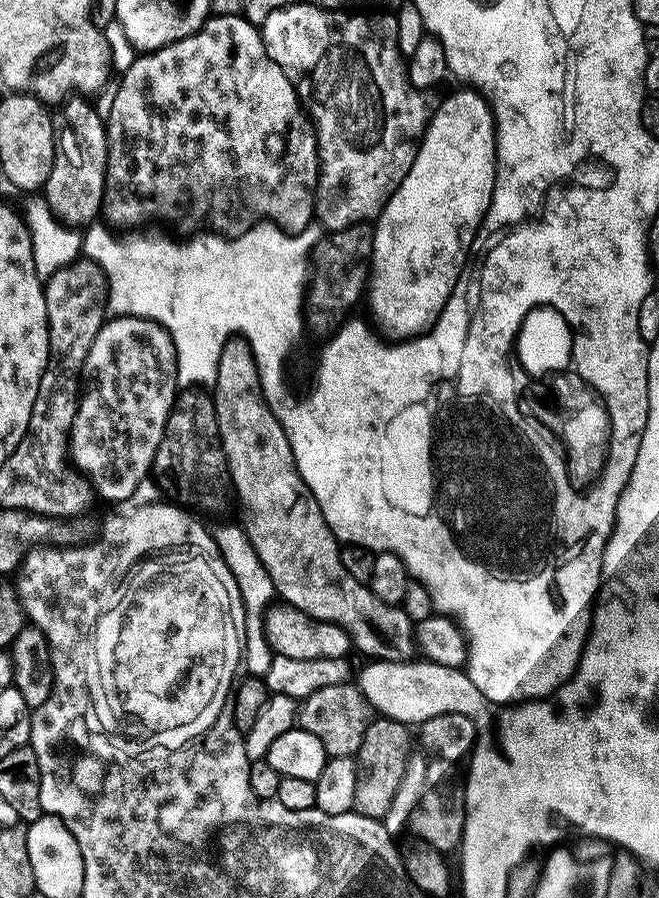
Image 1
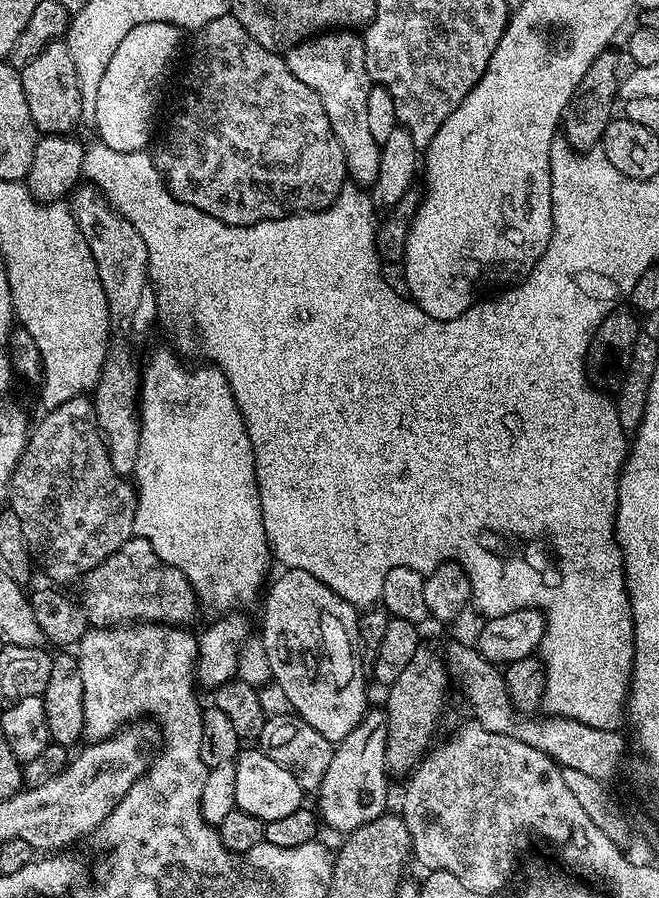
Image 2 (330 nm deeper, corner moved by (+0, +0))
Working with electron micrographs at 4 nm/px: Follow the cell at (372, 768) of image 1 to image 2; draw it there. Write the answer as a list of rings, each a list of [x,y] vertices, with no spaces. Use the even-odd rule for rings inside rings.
[[[421,646],[416,651],[414,658],[410,658],[409,664],[394,678],[392,684],[387,685],[388,692],[388,716],[386,715],[386,766],[393,777],[407,777],[415,769],[416,765],[424,758],[429,749],[432,731],[436,728],[436,722],[440,718],[440,707],[444,704],[444,687],[449,687],[448,670],[444,667],[444,658],[439,651],[431,652],[428,646]]]

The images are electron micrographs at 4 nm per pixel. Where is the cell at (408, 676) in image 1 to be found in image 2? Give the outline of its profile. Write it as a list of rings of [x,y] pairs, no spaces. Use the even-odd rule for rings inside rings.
[[[289,568],[279,574],[281,576],[266,588],[268,597],[264,600],[264,621],[260,624],[259,636],[272,667],[274,682],[285,691],[295,715],[318,730],[322,738],[339,742],[354,730],[354,726],[358,726],[360,720],[365,719],[367,712],[364,711],[368,708],[368,692],[364,689],[362,676],[364,663],[359,650],[358,610],[318,582],[314,574],[306,574],[306,570]]]

